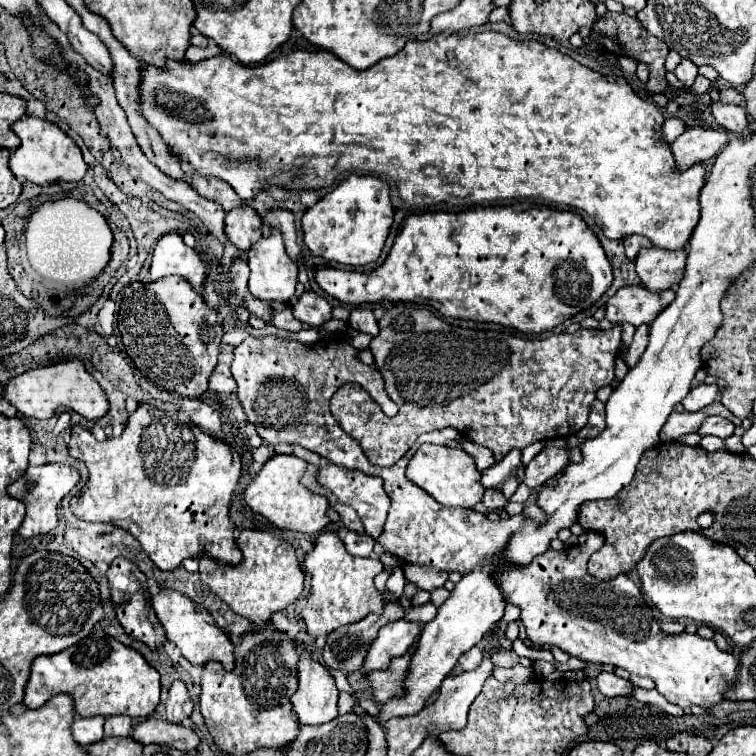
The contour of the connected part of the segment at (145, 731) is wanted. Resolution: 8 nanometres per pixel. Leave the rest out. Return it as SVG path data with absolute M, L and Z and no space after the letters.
M148 717L148 719L140 721L134 727L132 737L136 741L140 741L142 745L162 743L162 745L170 745L178 751L194 751L196 745L200 743L200 737L196 735L194 729L184 727L180 723L174 725L164 719L156 719L156 717Z

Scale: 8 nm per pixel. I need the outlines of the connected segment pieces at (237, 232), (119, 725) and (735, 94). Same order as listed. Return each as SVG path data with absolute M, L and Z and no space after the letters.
M242 205L226 213L226 235L230 243L244 251L250 249L262 237L262 219L256 209Z
M118 715L118 717L108 717L104 723L104 733L106 735L130 735L132 733L132 719L126 715Z
M722 89L720 91L720 101L722 103L728 103L728 105L742 105L742 101L744 101L744 97L740 95L740 91L736 91L736 89Z

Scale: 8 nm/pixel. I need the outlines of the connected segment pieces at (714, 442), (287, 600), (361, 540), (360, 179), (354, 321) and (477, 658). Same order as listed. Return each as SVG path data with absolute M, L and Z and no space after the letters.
M706 435L706 437L702 437L702 441L700 441L700 447L704 447L706 451L718 451L718 449L724 449L724 441L722 441L720 437Z
M242 529L238 537L238 547L242 551L240 565L228 565L212 559L208 553L200 555L200 579L212 593L226 601L236 613L250 619L254 625L262 627L272 613L282 611L294 603L304 589L304 571L296 559L296 551L288 541L276 539L266 531Z
M348 531L342 541L344 541L348 553L352 553L356 557L370 557L374 553L374 539L368 533Z
M350 175L304 213L304 243L314 257L344 265L366 265L380 257L392 221L394 209L386 181L374 175Z
M352 309L348 325L356 331L370 333L372 337L376 337L376 333L378 333L378 321L370 309Z
M472 647L468 653L464 653L462 657L460 657L460 667L462 667L462 671L472 671L472 669L476 669L480 663L482 663L482 659L484 659L484 653L482 653L482 649L480 647Z

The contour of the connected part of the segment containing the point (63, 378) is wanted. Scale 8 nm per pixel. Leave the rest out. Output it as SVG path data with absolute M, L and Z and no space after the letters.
M76 358L16 375L8 381L8 385L4 385L2 397L12 403L24 417L34 419L50 419L58 407L76 411L90 421L98 421L108 411L104 391L100 389L96 379L86 371L84 363Z

